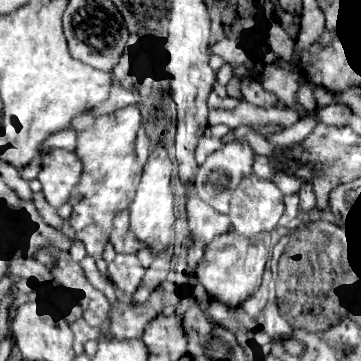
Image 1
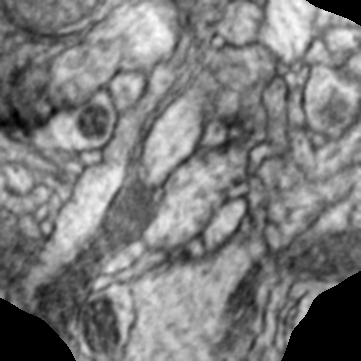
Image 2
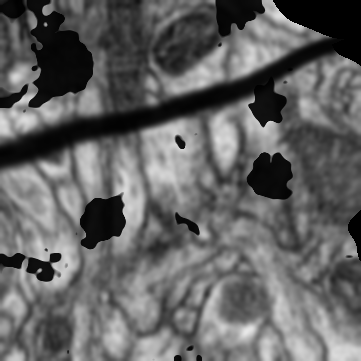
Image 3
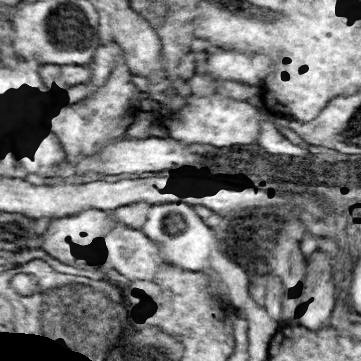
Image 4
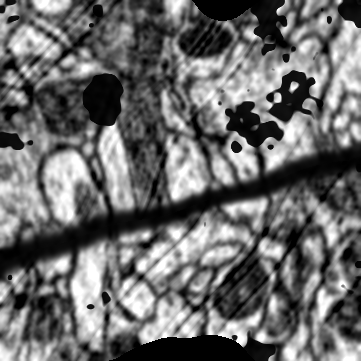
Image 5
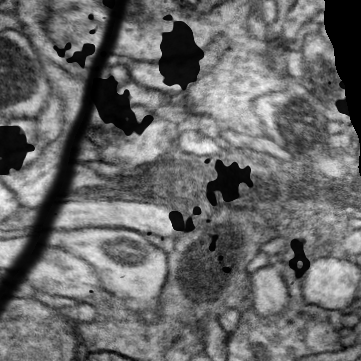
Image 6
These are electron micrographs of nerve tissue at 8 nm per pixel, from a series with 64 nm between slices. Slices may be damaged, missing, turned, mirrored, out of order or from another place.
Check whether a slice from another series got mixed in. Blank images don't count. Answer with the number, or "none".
none

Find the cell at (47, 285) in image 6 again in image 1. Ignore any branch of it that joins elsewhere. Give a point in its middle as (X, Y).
(258, 204)

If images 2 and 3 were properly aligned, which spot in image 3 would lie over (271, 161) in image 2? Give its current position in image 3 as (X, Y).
(216, 229)

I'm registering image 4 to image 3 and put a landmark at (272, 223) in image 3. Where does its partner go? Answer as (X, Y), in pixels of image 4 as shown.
(152, 19)

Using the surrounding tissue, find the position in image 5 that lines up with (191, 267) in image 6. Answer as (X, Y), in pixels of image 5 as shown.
(68, 119)

